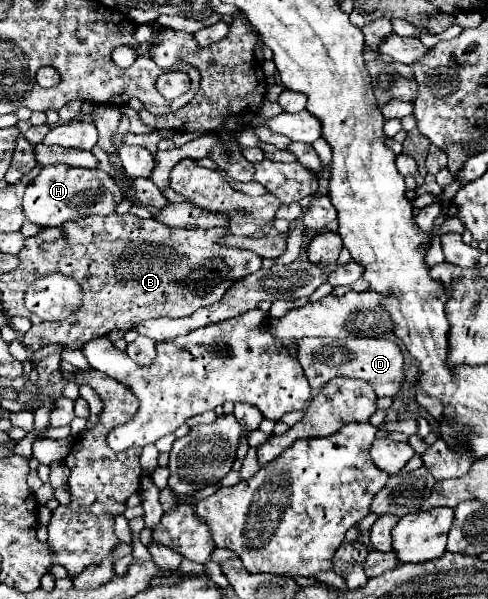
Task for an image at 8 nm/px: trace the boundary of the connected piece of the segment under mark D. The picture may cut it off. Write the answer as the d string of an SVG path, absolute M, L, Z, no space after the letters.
M357 337L357 339L339 339L339 341L333 341L333 339L299 339L297 359L299 359L299 363L305 371L305 377L309 381L309 387L313 391L319 391L333 377L363 379L373 387L377 397L393 397L403 385L403 353L389 339L361 339L361 337Z

